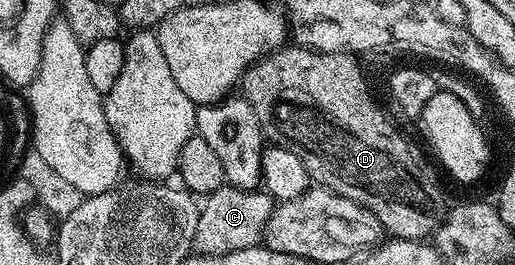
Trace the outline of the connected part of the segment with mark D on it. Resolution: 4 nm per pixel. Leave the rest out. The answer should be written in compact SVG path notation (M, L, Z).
M283 46L257 60L242 75L240 92L252 110L256 110L265 139L271 145L296 154L296 158L304 162L304 170L308 170L315 185L344 198L352 198L352 202L364 210L372 210L391 237L400 240L433 237L448 211L448 203L442 197L442 184L434 173L435 165L430 165L422 157L421 150L406 141L405 134L374 101L358 60L359 57L350 52L326 53L299 46Z

